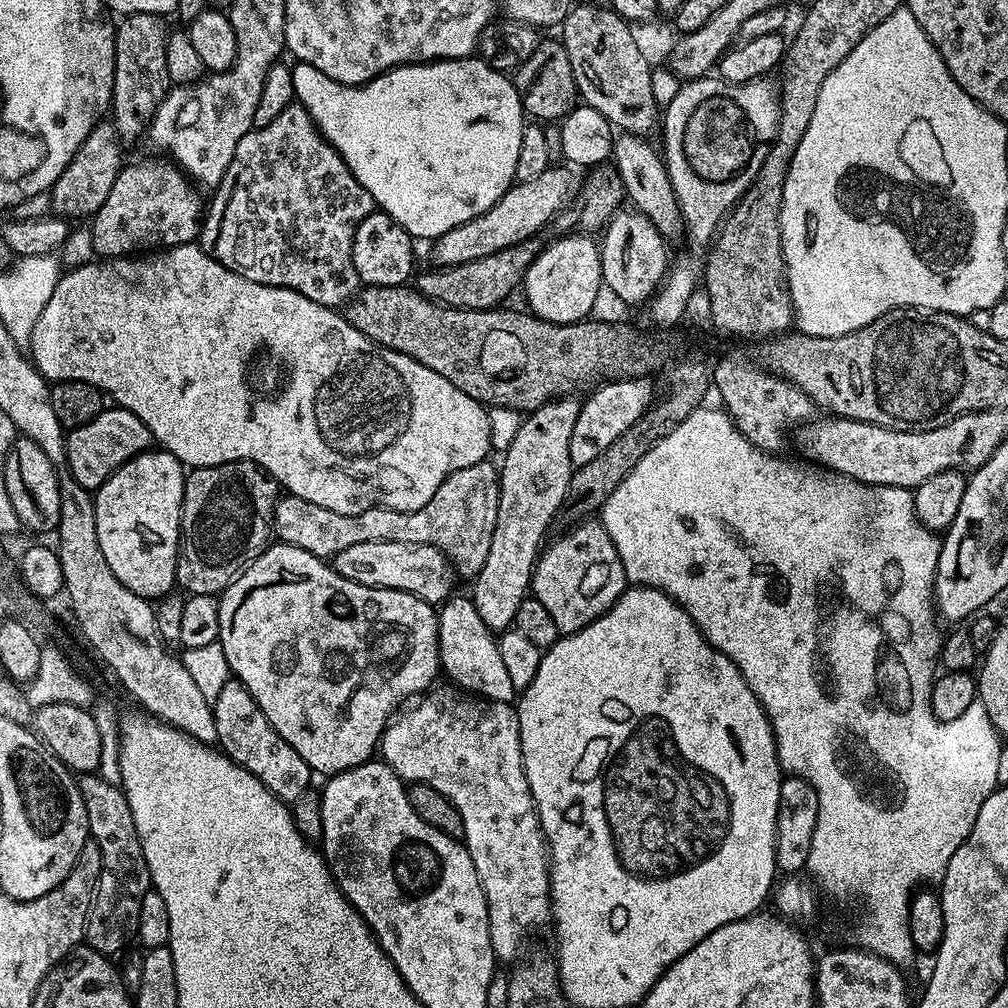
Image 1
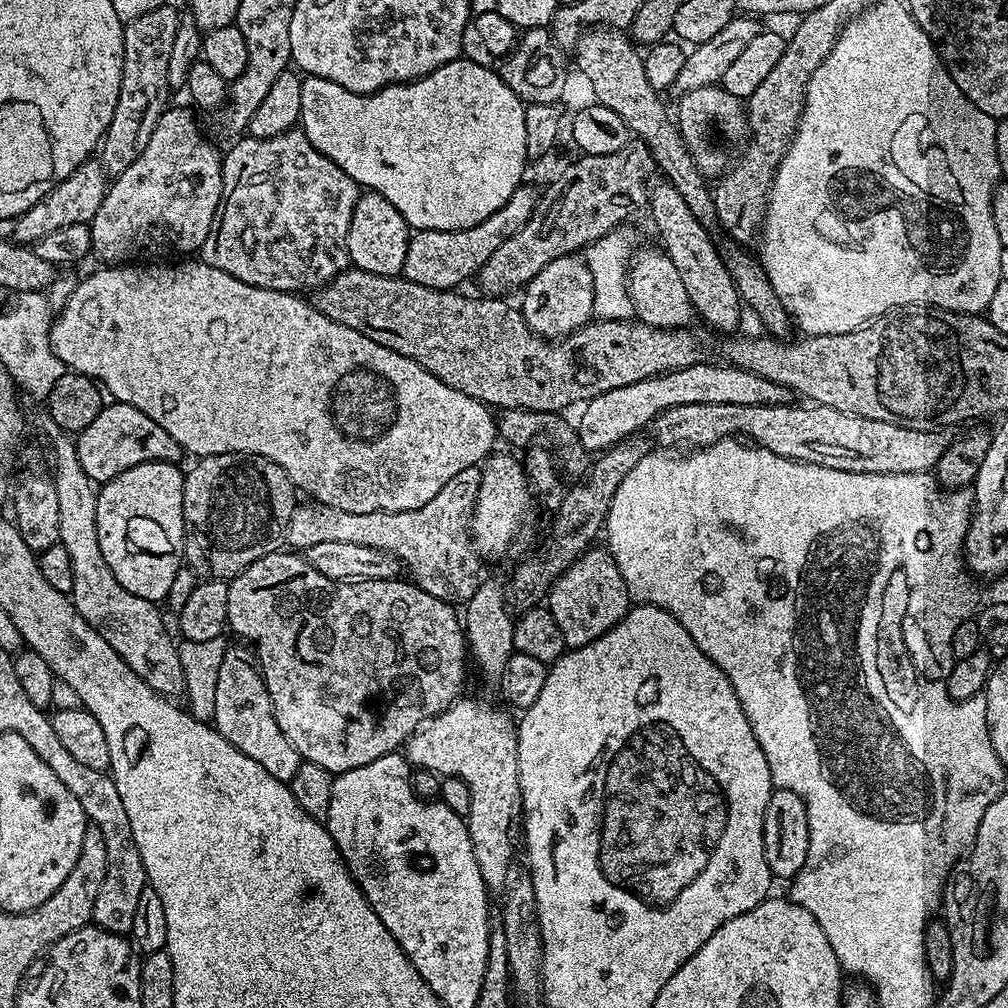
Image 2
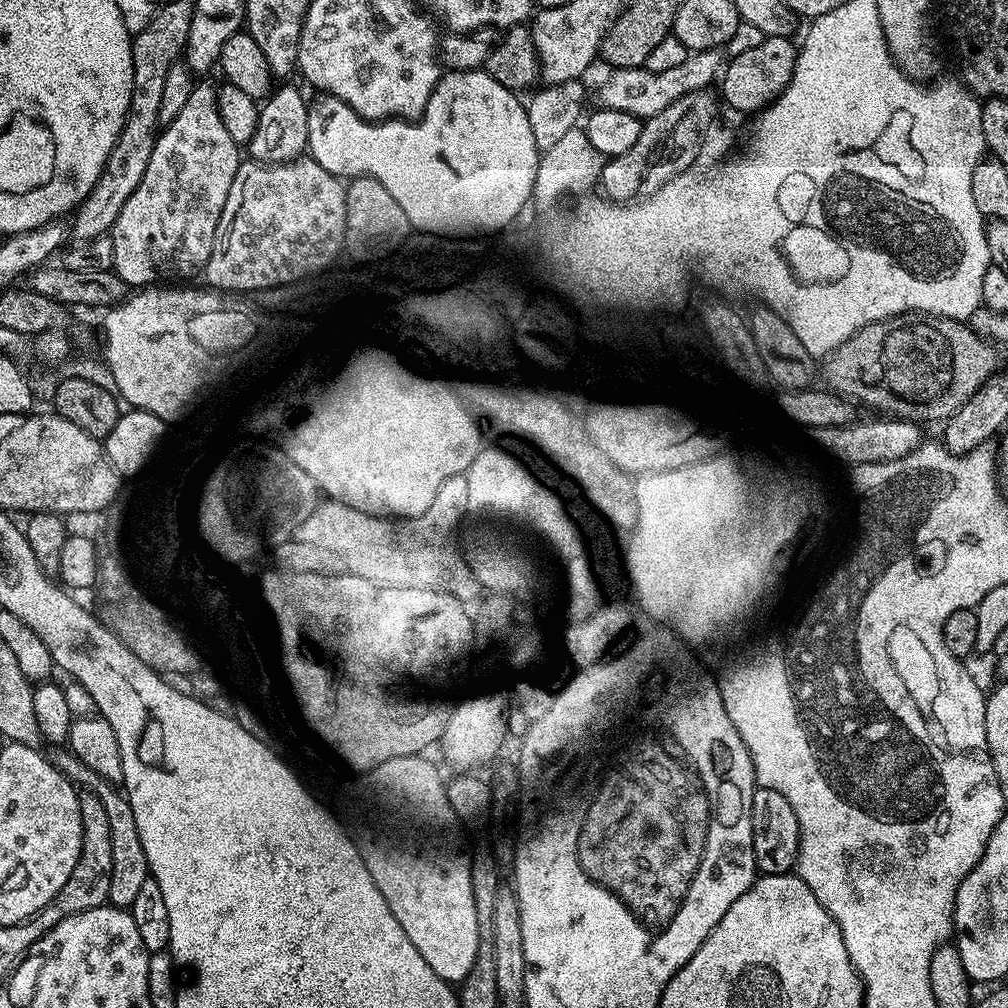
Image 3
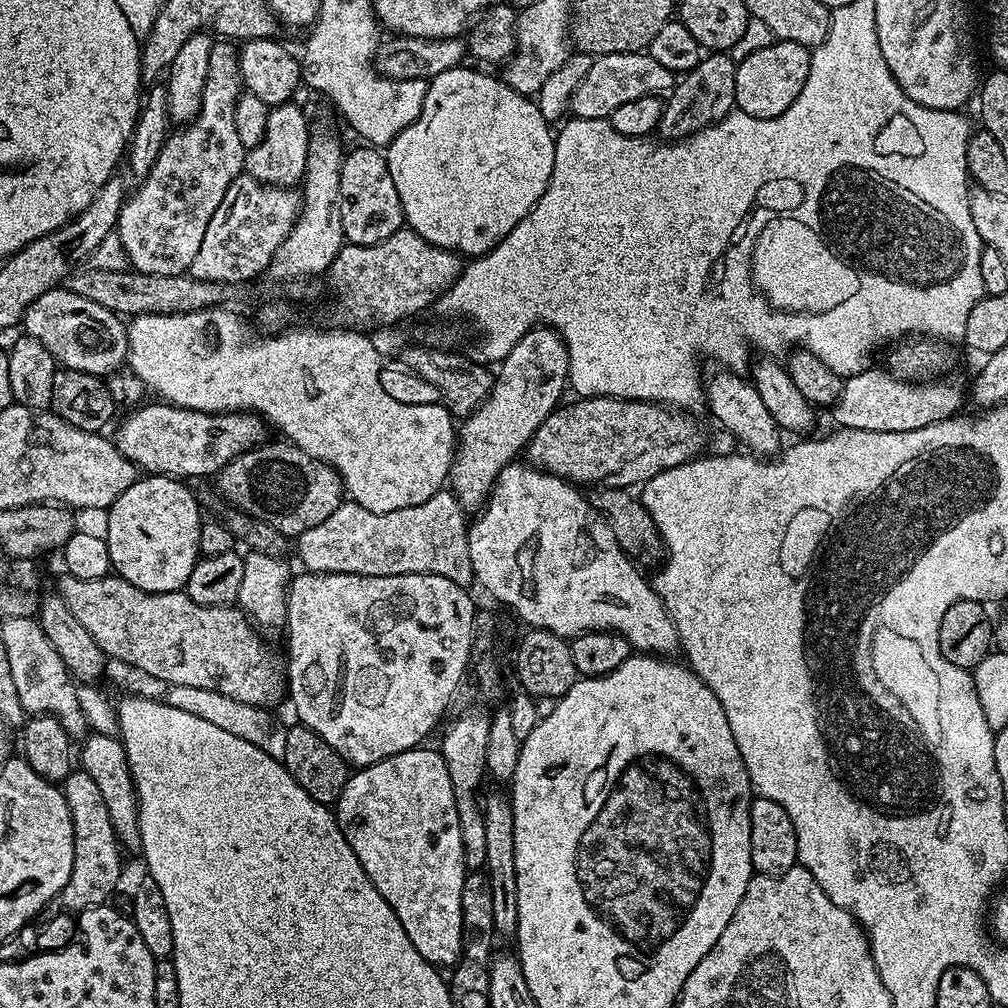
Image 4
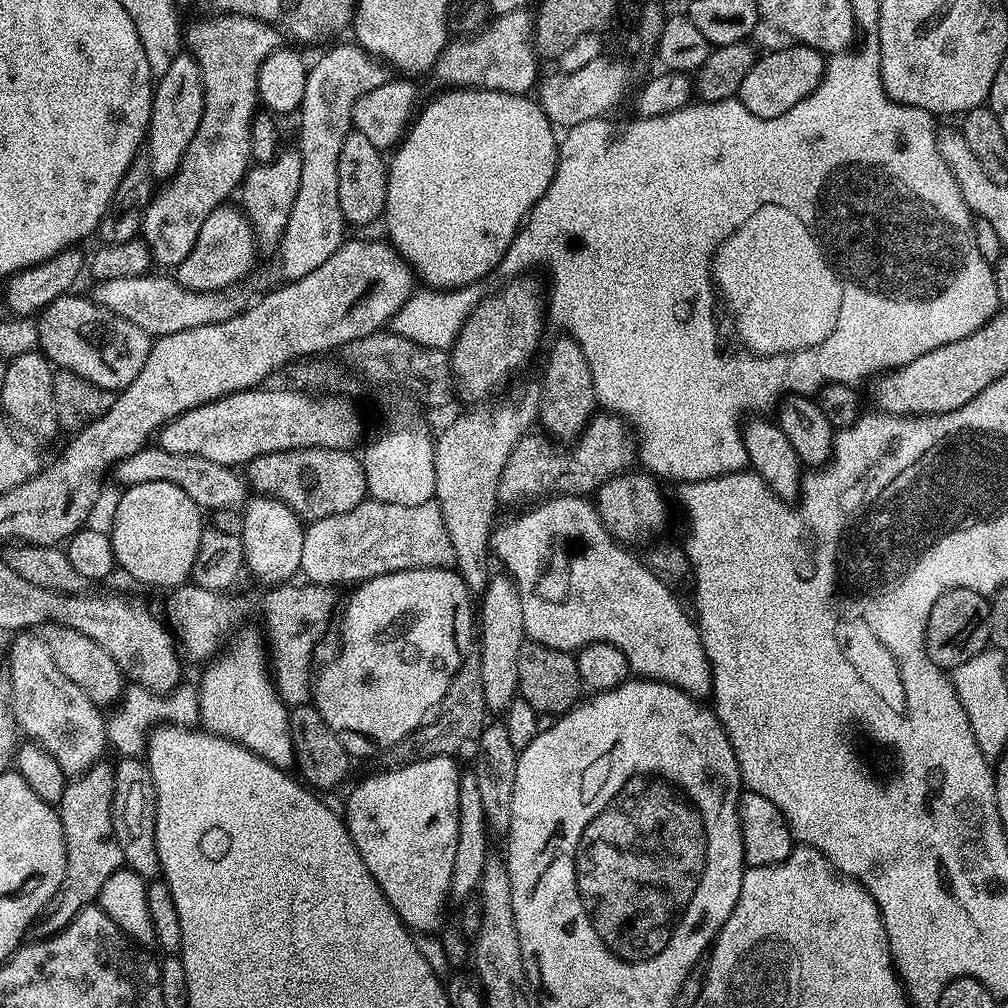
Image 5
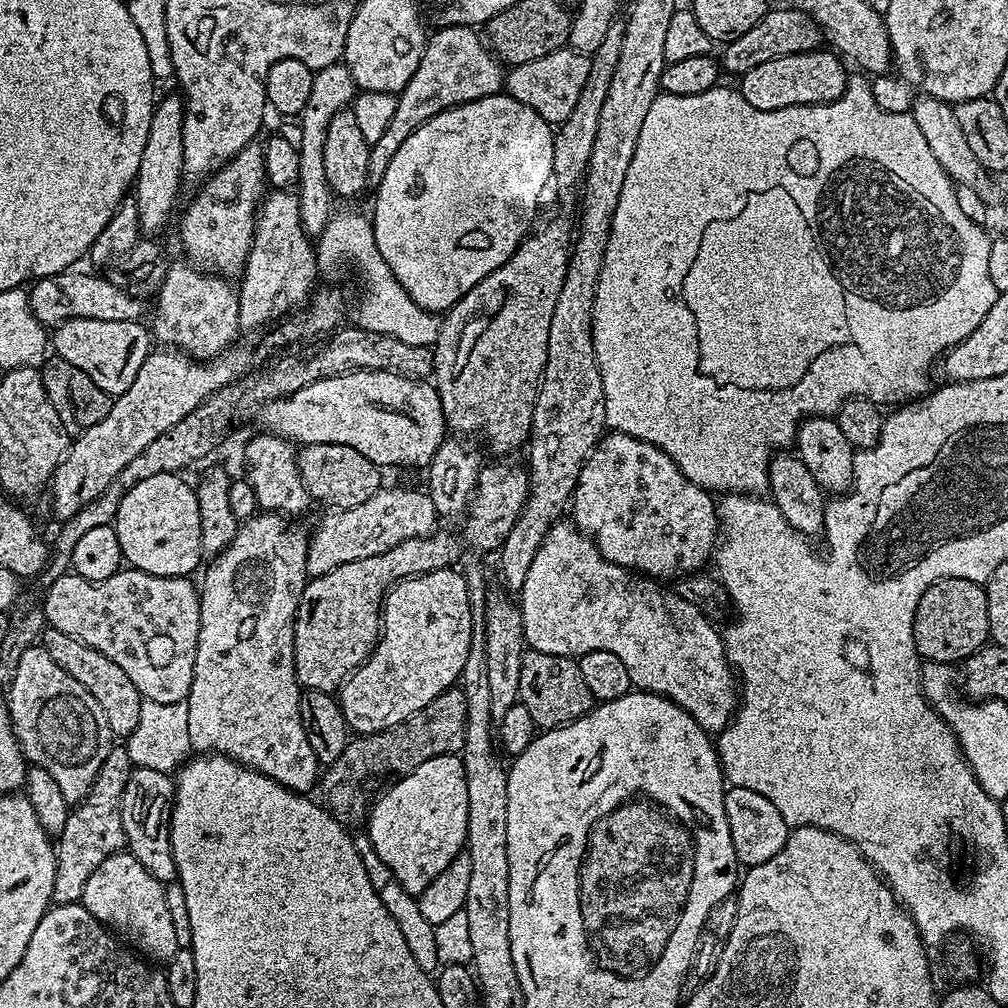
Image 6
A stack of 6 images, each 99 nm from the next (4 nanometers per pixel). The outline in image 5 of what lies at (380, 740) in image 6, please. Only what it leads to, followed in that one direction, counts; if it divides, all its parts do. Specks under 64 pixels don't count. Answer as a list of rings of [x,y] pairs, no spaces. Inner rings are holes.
[[[479,655],[465,656],[464,665],[457,672],[451,673],[446,694],[434,709],[435,716],[436,720],[429,719],[406,738],[402,738],[402,742],[398,742],[391,748],[390,756],[396,759],[393,761],[400,764],[413,764],[435,756],[452,756],[467,740],[475,741],[479,737],[490,716],[482,690]]]

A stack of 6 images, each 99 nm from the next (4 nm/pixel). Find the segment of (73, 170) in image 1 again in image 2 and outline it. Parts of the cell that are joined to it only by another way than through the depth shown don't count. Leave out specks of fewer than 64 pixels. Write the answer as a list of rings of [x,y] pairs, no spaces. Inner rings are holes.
[[[90,158],[70,178],[58,182],[50,194],[46,194],[30,210],[16,217],[16,225],[11,239],[23,246],[35,246],[46,234],[54,234],[54,230],[62,230],[62,226],[90,225],[98,208],[102,206],[105,192],[109,189],[110,180],[106,175],[103,164],[99,159]]]

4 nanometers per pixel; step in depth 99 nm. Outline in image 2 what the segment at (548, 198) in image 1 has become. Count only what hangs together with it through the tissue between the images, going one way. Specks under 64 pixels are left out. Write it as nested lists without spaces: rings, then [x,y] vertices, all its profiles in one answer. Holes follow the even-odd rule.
[[[521,186],[510,194],[510,198],[483,222],[467,227],[466,230],[440,231],[424,230],[415,231],[407,244],[406,259],[403,262],[401,275],[408,281],[416,282],[420,286],[428,286],[440,291],[451,291],[461,287],[462,282],[479,275],[481,268],[494,251],[506,242],[532,217],[532,211],[536,209],[538,192],[527,186]]]

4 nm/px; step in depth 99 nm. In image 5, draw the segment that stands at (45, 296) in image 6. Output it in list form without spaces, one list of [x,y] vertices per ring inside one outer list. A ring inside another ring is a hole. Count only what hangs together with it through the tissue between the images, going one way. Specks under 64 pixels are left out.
[[[152,275],[110,278],[93,283],[90,298],[95,304],[110,310],[118,318],[126,318],[126,322],[138,326],[138,330],[142,330],[150,338],[226,322],[239,312],[245,312],[250,303],[247,283],[244,282],[232,284],[229,288],[220,288],[216,292],[194,292],[182,287],[171,275]]]

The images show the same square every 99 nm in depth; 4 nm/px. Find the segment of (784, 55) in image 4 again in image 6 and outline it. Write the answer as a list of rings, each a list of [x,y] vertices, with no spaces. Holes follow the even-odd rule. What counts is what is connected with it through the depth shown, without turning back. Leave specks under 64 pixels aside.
[[[824,51],[799,52],[789,56],[779,56],[770,62],[762,62],[762,66],[754,66],[754,70],[739,77],[738,90],[746,98],[746,102],[750,102],[750,106],[758,110],[778,110],[795,104],[828,104],[831,100],[837,100],[844,95],[850,72],[849,69],[844,69],[845,61],[835,51]]]

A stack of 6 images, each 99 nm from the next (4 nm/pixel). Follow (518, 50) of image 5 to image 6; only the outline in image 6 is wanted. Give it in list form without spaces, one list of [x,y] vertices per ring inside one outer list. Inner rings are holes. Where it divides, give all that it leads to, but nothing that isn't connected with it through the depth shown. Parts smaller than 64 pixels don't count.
[[[450,24],[437,29],[436,33],[433,31],[429,35],[422,62],[418,62],[418,70],[414,70],[414,78],[410,78],[410,82],[406,82],[404,89],[396,96],[394,122],[386,126],[382,138],[369,147],[369,181],[379,182],[382,174],[386,174],[386,166],[390,166],[390,158],[398,154],[398,146],[402,146],[402,142],[406,142],[418,126],[451,108],[497,95],[505,87],[505,65],[496,59],[492,48],[482,39],[481,33],[480,36],[476,33],[479,31],[475,27]]]

